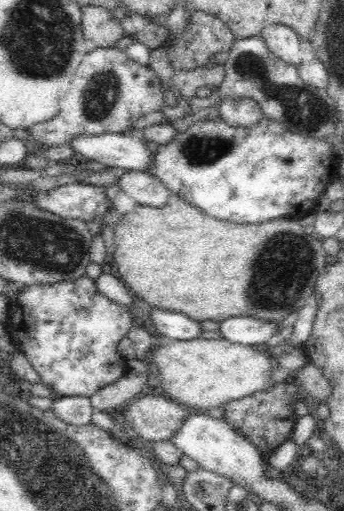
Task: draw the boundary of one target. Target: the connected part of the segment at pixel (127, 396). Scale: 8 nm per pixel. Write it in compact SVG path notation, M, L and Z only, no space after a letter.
M126 375L109 385L97 389L89 399L95 410L107 411L113 414L124 406L129 400L135 400L147 389L148 377L140 375Z

